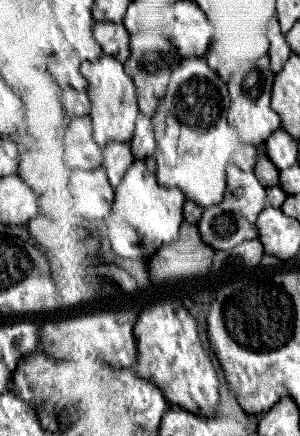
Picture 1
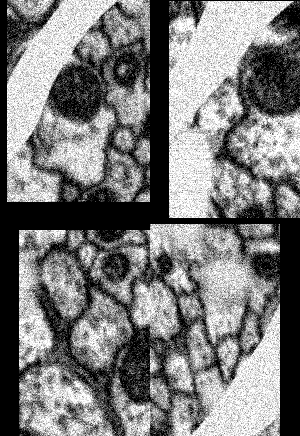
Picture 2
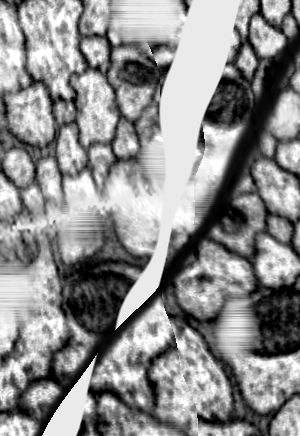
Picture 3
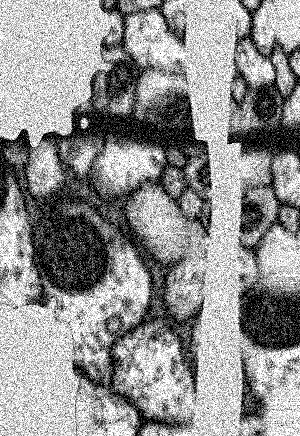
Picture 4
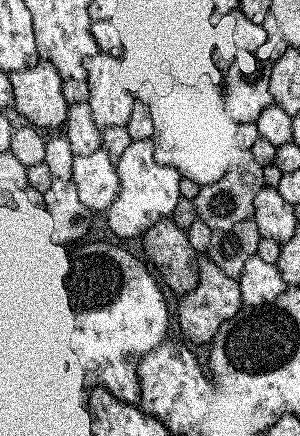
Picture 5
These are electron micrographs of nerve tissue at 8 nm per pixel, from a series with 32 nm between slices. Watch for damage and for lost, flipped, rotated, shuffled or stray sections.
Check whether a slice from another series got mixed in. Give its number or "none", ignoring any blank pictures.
none

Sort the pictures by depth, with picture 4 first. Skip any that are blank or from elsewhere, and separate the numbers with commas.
4, 5, 3, 1, 2

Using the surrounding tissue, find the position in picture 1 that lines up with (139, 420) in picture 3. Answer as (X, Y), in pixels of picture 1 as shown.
(121, 377)

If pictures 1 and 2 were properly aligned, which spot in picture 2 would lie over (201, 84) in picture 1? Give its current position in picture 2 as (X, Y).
(75, 73)

